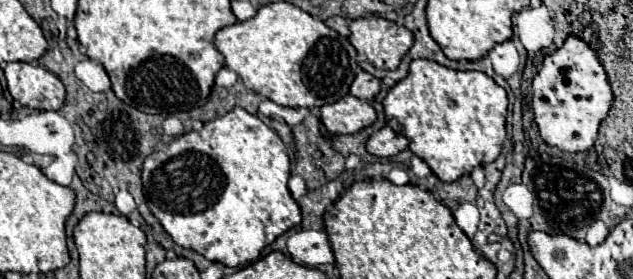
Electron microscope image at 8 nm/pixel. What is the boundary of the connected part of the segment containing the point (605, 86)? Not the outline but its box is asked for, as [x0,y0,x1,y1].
[533,36,613,152]

